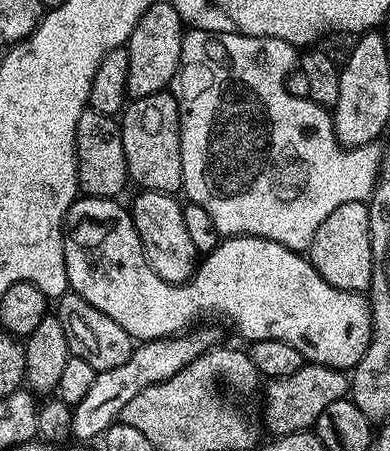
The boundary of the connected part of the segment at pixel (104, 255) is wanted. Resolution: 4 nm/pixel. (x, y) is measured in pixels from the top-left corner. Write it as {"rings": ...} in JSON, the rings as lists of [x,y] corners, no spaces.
{"rings":[[[80,195],[71,203],[71,208],[67,212],[65,231],[63,233],[63,249],[65,250],[63,271],[70,291],[75,292],[81,298],[85,298],[85,302],[89,302],[89,306],[97,306],[97,310],[101,310],[101,314],[109,314],[109,318],[113,318],[113,322],[117,322],[117,326],[121,326],[121,330],[125,330],[131,336],[132,341],[166,340],[170,337],[186,333],[188,329],[194,325],[191,323],[193,323],[202,312],[207,312],[211,308],[213,315],[220,316],[227,324],[232,324],[232,326],[247,339],[247,342],[254,342],[256,340],[289,342],[289,346],[293,346],[293,350],[297,350],[303,355],[304,361],[324,364],[330,368],[354,370],[359,365],[371,341],[371,305],[366,295],[334,288],[329,282],[325,282],[325,278],[321,278],[321,274],[314,268],[306,255],[292,252],[287,245],[278,244],[277,242],[266,240],[260,236],[233,236],[224,239],[213,251],[206,253],[205,258],[198,261],[195,274],[188,283],[170,284],[162,280],[151,268],[151,263],[145,258],[145,250],[141,246],[141,238],[137,234],[137,226],[133,222],[130,211],[128,211],[124,205],[122,208],[122,206],[118,204],[119,202],[120,201],[115,198],[106,200],[105,198],[97,198],[96,196]]]}

